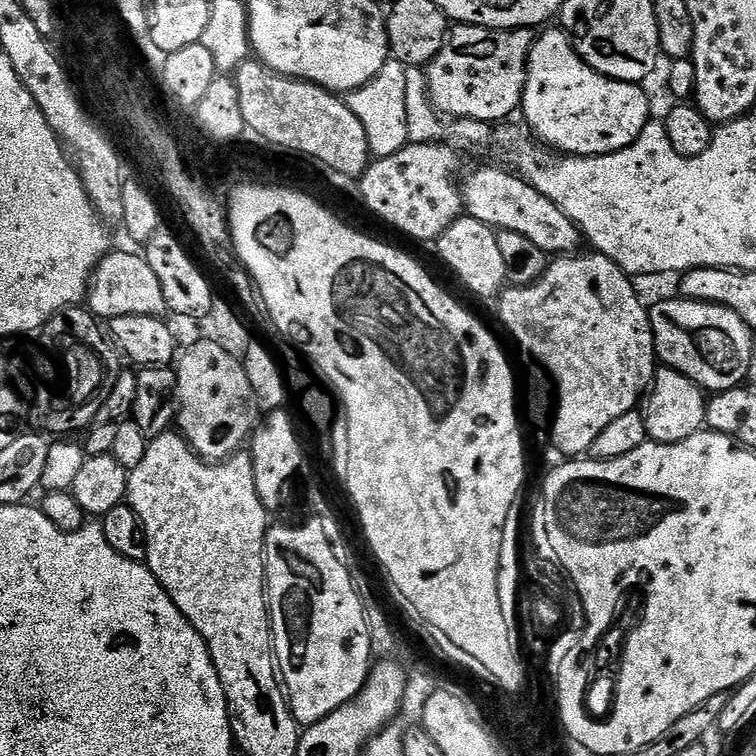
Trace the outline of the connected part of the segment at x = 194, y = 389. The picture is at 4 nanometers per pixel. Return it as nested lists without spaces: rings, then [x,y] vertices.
[[[199,339],[185,352],[183,349],[174,364],[178,428],[199,456],[209,462],[223,462],[235,459],[243,449],[240,447],[244,443],[245,447],[257,431],[256,391],[241,359],[222,350],[216,341]]]

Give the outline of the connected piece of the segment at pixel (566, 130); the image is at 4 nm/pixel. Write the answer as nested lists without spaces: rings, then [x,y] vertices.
[[[548,26],[535,37],[528,55],[528,77],[522,113],[528,128],[544,144],[569,156],[605,156],[630,146],[642,134],[651,117],[650,103],[640,84],[631,84],[596,72],[576,53],[572,38],[563,27]]]

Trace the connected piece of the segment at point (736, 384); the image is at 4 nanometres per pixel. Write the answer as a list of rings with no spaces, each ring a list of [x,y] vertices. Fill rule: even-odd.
[[[677,298],[655,305],[649,311],[648,317],[652,323],[656,354],[663,367],[680,372],[697,388],[708,394],[739,388],[747,381],[750,358],[754,354],[754,348],[752,348],[754,332],[753,329],[746,326],[746,322],[742,322],[742,318],[738,318],[738,314],[734,310],[710,302]]]

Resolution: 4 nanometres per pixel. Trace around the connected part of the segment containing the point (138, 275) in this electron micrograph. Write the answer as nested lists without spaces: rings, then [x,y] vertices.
[[[109,251],[100,259],[100,264],[92,272],[92,280],[88,283],[86,305],[96,316],[101,316],[104,322],[123,316],[158,316],[169,315],[166,294],[162,294],[162,284],[150,270],[148,260],[139,251],[116,252]]]

